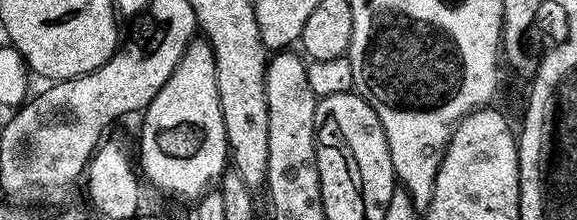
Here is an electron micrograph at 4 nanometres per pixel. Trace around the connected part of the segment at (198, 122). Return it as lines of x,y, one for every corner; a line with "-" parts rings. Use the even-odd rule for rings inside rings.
193,38
186,53
182,53
182,61
178,61
174,73
170,73
170,81
166,81
166,85
158,89
158,97
150,101
141,119
144,120
140,123
138,167
143,178
145,180
148,178
158,190
165,191
168,195
177,195
180,199
195,201
224,174
226,164
229,162
226,125
222,121
222,105
218,101
218,77
214,73
214,53
207,39

